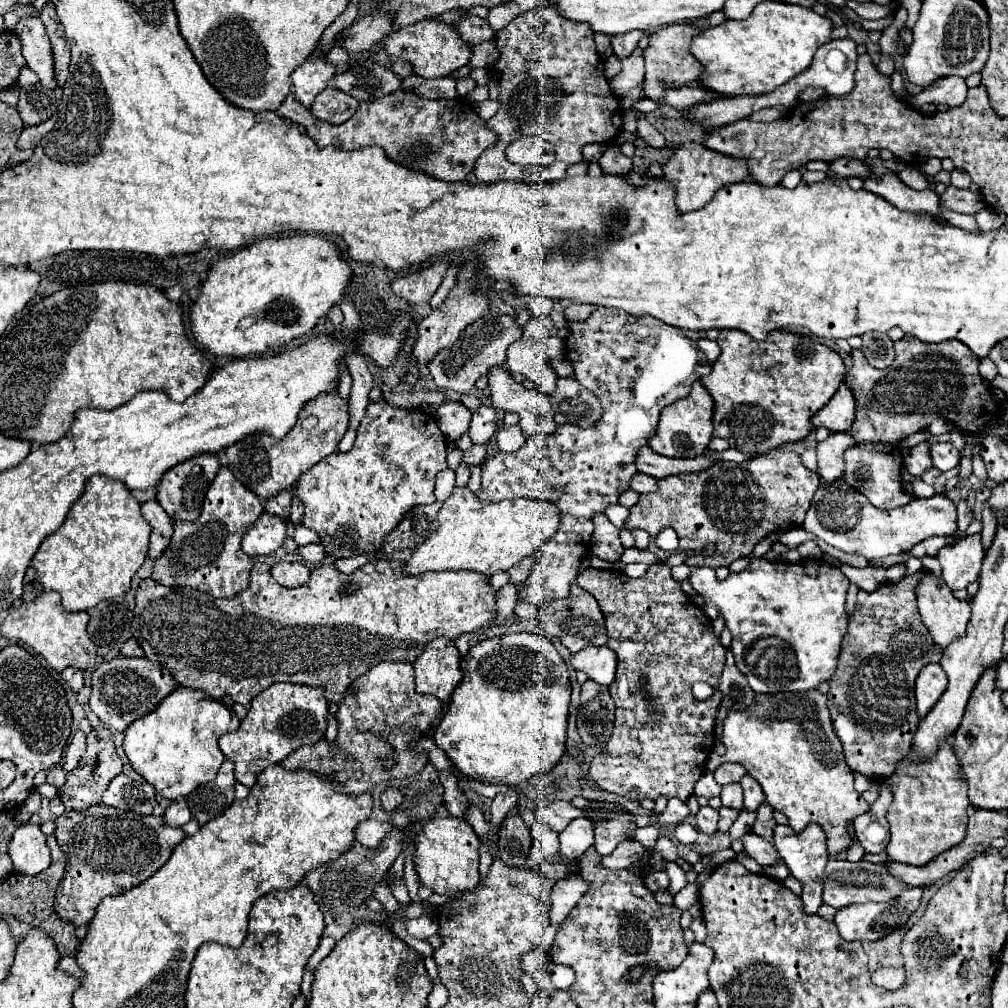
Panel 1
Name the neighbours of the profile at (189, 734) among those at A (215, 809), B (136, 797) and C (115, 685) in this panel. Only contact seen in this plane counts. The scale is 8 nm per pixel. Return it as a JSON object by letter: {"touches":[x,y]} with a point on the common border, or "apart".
{"A":{"touches":[207,782]},"B":{"touches":[152,785]},"C":{"touches":[152,710]}}

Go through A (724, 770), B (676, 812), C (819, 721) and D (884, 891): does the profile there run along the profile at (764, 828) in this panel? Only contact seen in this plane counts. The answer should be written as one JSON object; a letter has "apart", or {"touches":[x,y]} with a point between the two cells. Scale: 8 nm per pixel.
{"A":"apart","B":"apart","C":{"touches":[771,804]},"D":"apart"}

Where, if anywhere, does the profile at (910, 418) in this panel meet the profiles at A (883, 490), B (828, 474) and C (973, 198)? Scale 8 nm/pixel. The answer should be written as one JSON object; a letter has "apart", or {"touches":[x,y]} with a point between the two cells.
{"A":{"touches":[876,442]},"B":{"touches":[852,437]},"C":"apart"}

